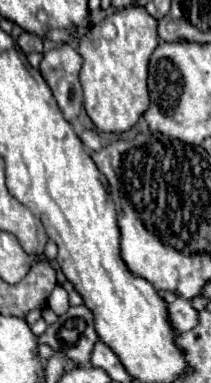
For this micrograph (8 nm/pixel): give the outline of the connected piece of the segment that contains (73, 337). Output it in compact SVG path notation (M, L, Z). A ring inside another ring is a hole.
M82 304L72 306L62 314L48 330L38 337L40 344L48 344L54 350L62 350L74 364L84 364L90 360L92 348L98 340L94 328L94 314Z

